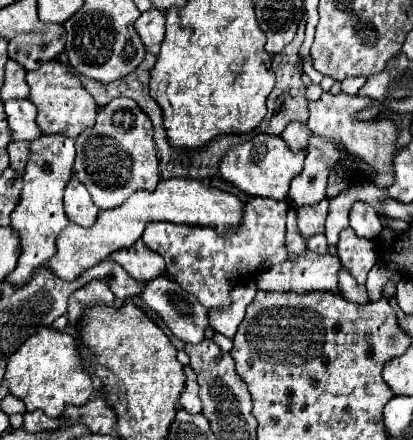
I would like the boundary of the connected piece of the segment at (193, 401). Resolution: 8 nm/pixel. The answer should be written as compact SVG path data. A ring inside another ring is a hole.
M185 366L185 376L187 376L187 384L185 384L185 390L183 390L181 398L179 398L179 406L183 410L187 410L189 414L199 414L201 412L201 400L199 400L197 376L189 366Z

